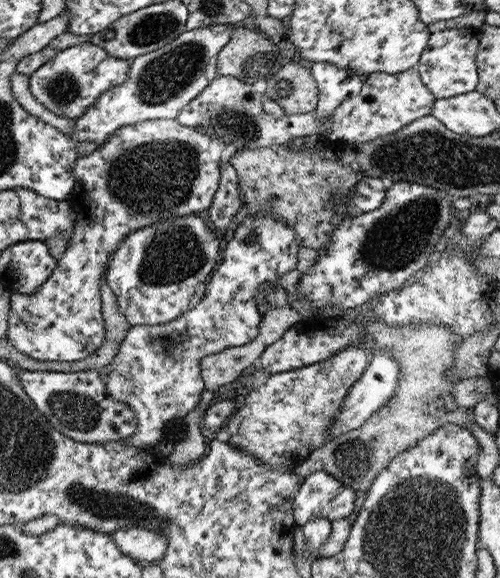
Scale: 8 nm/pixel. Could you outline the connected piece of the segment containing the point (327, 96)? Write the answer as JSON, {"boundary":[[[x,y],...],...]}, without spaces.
{"boundary":[[[327,62],[312,63],[310,71],[318,84],[315,119],[329,123],[337,106],[361,92],[364,79],[359,74]]]}

